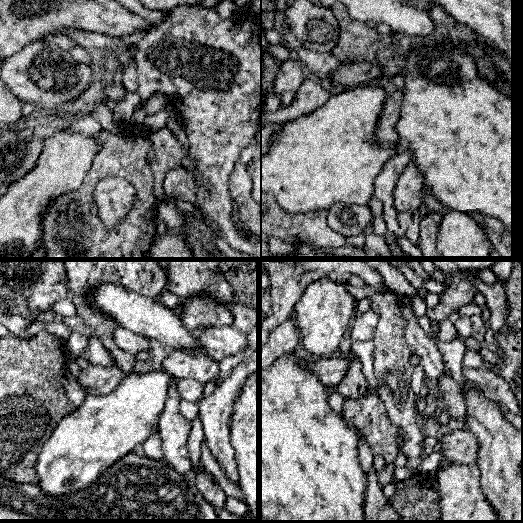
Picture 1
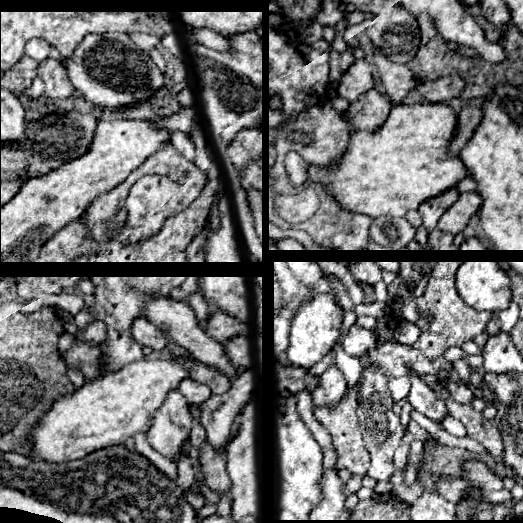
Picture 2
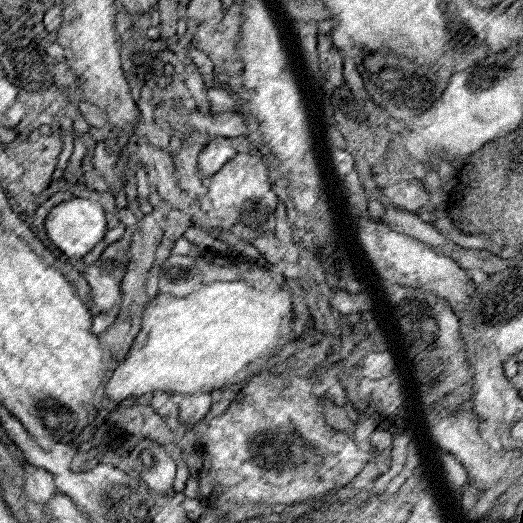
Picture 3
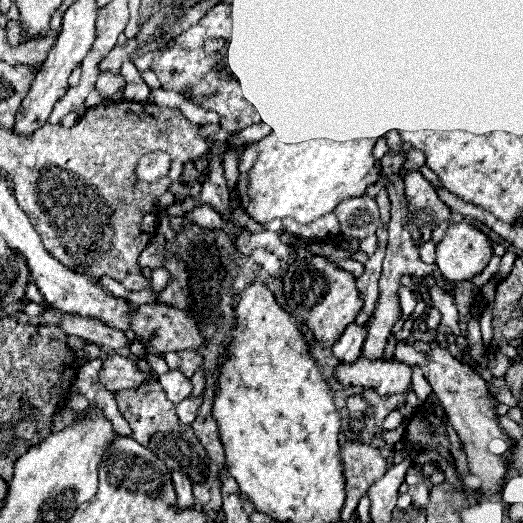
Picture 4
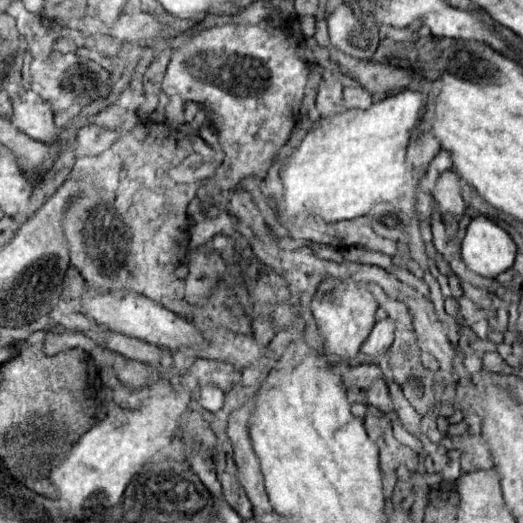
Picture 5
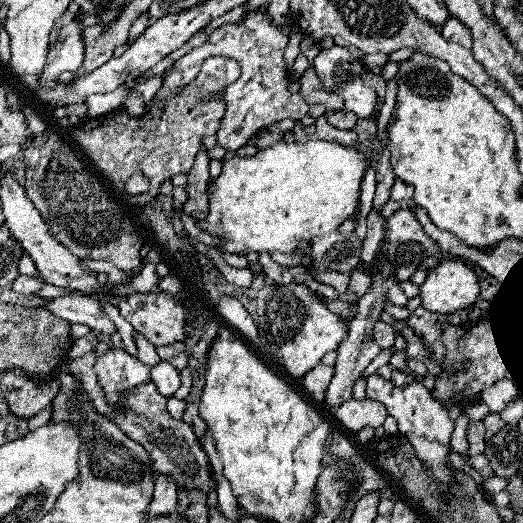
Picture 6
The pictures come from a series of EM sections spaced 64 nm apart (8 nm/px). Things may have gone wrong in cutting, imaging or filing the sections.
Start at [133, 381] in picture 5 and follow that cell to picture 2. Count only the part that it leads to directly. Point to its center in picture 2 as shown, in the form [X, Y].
[96, 333]

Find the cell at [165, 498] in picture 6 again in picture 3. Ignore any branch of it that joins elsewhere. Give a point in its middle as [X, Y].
[352, 76]

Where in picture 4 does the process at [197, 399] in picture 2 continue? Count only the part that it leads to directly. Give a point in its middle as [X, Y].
[177, 387]

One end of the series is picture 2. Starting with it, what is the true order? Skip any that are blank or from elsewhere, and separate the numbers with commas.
2, 1, 5, 3, 4, 6

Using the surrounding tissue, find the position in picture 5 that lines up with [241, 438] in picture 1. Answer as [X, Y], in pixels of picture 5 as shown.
[266, 448]

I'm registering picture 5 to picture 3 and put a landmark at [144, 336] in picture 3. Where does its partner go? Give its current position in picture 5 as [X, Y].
[397, 156]

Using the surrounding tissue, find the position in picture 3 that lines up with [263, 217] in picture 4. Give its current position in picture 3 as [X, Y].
[284, 292]

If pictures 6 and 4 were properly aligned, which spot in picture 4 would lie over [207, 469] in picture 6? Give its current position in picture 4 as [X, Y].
[219, 472]

